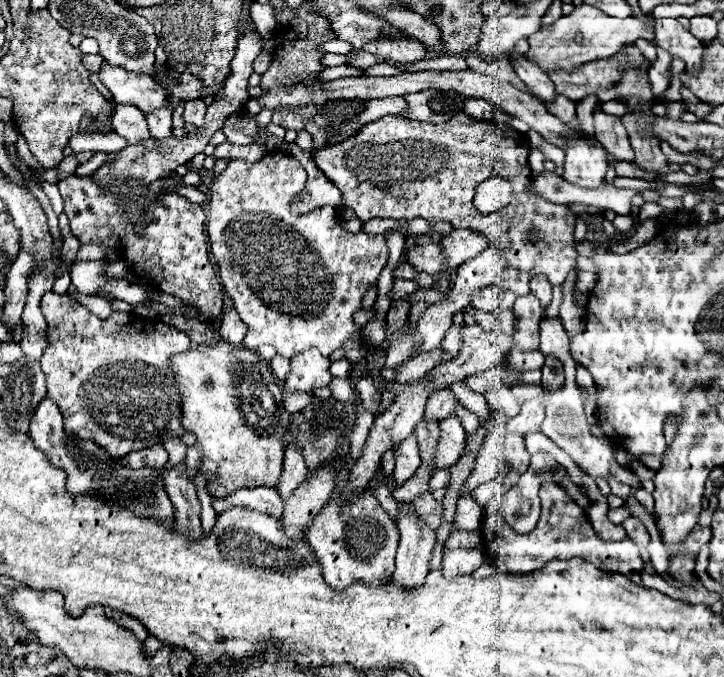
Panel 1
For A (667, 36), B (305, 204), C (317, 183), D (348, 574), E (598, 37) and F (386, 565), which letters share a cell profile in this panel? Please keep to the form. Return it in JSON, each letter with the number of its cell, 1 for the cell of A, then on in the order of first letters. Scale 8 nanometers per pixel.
{"A":1,"B":2,"C":2,"D":3,"E":4,"F":3}

